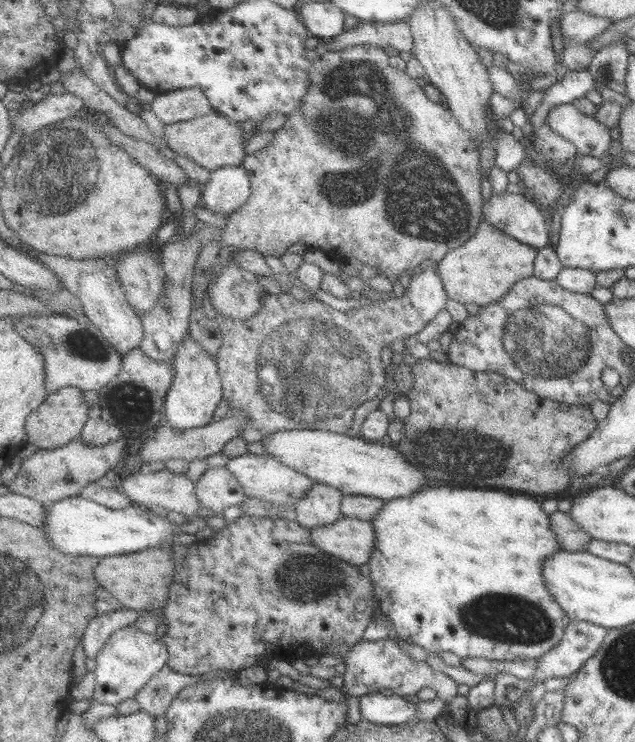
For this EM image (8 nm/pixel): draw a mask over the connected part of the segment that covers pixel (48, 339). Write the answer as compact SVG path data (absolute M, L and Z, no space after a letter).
M25 315L14 319L15 329L43 352L47 360L46 388L51 395L65 387L81 388L84 392L99 392L123 370L123 354L107 341L103 332L89 320L65 315Z

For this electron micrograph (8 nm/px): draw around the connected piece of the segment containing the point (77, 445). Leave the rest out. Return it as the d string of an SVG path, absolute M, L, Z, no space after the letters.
M125 434L117 442L105 446L91 446L85 444L81 438L73 439L69 444L61 448L39 449L31 457L27 458L16 477L7 482L11 492L30 496L47 506L54 502L79 496L89 484L99 478L107 476L113 468L119 464L121 456L125 454Z

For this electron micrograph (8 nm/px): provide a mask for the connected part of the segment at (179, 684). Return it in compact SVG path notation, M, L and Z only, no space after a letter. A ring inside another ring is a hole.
M167 664L138 692L135 699L141 703L142 710L150 712L157 718L166 714L175 698L186 686L204 681L201 675L185 675L175 672Z

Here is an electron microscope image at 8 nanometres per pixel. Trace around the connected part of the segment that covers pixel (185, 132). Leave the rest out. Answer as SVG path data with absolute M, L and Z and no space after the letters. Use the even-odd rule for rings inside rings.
M213 111L207 116L201 116L188 120L179 121L165 127L165 139L168 146L176 153L188 156L197 164L210 171L219 170L219 167L242 166L245 160L245 144L243 144L243 135L241 122L237 123L222 113Z

